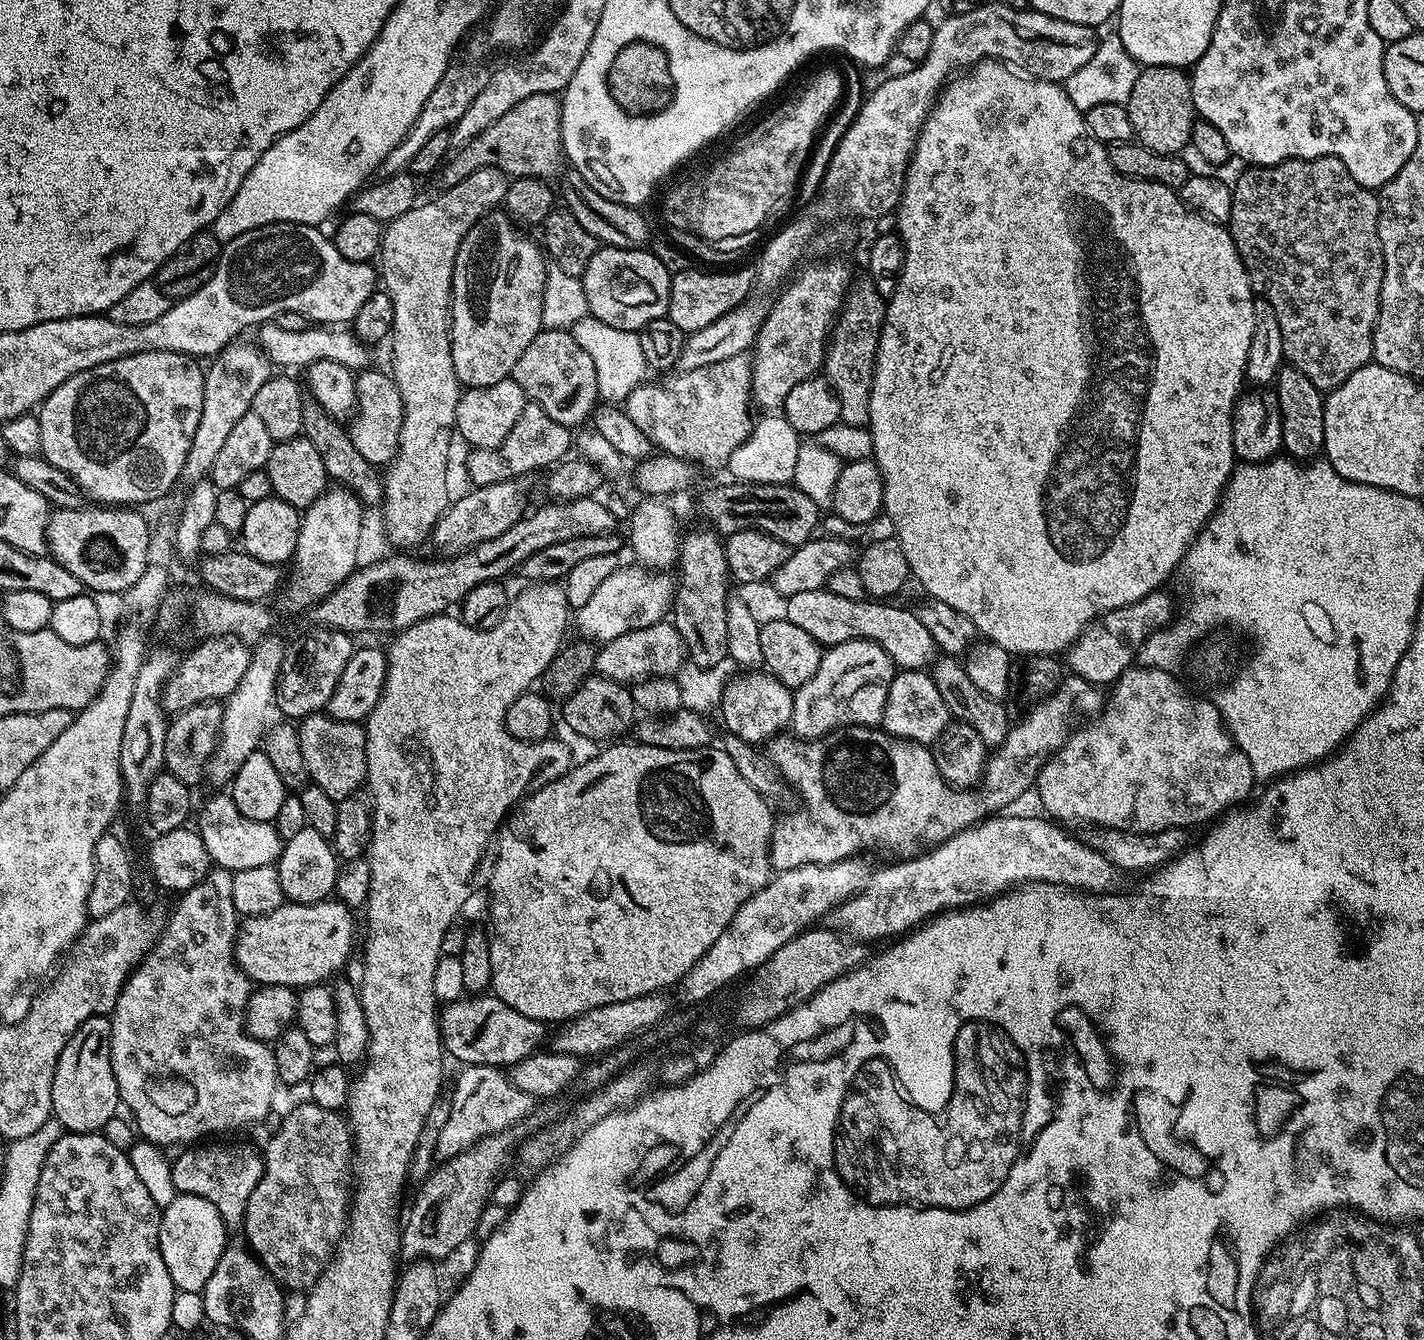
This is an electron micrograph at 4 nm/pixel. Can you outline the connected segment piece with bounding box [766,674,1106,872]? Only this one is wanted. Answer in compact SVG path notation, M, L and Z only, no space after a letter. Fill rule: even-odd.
M1071 674L1065 675L1064 681L1058 686L1058 690L1054 690L1044 699L1036 704L1020 721L1013 723L1008 729L1006 738L1002 743L995 745L991 749L987 764L984 765L984 778L982 783L975 788L953 788L944 780L942 774L936 765L936 758L933 749L927 744L919 744L913 740L903 740L897 736L890 736L887 732L876 726L865 726L855 724L853 728L838 728L835 732L828 733L827 736L819 740L801 740L795 734L781 734L769 740L766 745L767 759L771 760L772 765L789 785L796 787L796 792L800 795L800 800L804 805L797 812L792 812L789 816L784 816L775 821L772 826L772 841L770 842L770 858L772 859L772 867L776 872L785 872L791 868L798 866L806 866L807 864L833 864L834 862L842 862L848 860L857 853L864 854L867 848L889 848L892 852L900 852L896 854L912 854L921 847L920 843L925 840L925 845L935 846L941 844L943 840L950 839L954 834L958 834L962 830L971 828L972 825L980 823L981 820L999 813L1001 810L1008 810L1015 800L1020 800L1029 791L1033 791L1036 779L1040 777L1042 766L1048 760L1049 756L1053 756L1059 748L1068 740L1070 733L1073 731L1074 723L1072 724L1072 715L1075 714L1076 708L1080 712L1092 712L1088 714L1099 714L1106 703L1106 696L1097 685L1091 684L1083 680L1081 676Z

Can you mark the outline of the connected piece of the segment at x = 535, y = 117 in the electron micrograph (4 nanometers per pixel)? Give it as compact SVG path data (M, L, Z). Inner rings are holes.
M534 94L530 98L522 98L518 106L506 110L498 122L486 126L482 134L478 134L465 148L453 151L439 169L441 185L444 188L453 188L462 183L470 174L483 168L496 168L509 178L517 176L533 176L539 180L555 181L561 175L566 164L564 143L562 142L562 114L560 113L561 97L556 94Z

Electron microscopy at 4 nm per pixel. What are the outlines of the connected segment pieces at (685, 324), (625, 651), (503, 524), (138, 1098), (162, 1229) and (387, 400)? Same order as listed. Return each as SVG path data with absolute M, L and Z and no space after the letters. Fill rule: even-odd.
M751 267L740 268L737 272L722 272L726 270L712 270L716 272L695 272L694 269L688 268L685 272L673 271L671 273L672 285L670 286L669 306L666 319L674 322L678 330L685 334L702 330L702 326L710 326L710 322L718 322L728 312L733 312L735 308L740 307L749 299L748 296L756 284L756 274Z
M661 622L607 640L596 649L595 671L601 676L631 686L649 676L675 677L686 663L686 651L683 639L672 622Z
M524 478L503 480L497 484L485 484L473 487L473 492L451 501L448 511L440 517L432 529L431 543L436 543L437 553L445 557L455 556L468 548L478 546L482 542L490 542L490 538L498 538L498 534L506 534L510 526L514 526L525 515L528 504L528 483Z
M213 866L209 868L206 878L198 882L198 886L194 886L177 899L180 901L177 902L176 909L169 914L168 925L157 935L155 944L148 949L144 959L132 969L132 974L125 981L124 988L116 999L114 1010L110 1014L112 1022L110 1062L114 1066L114 1078L118 1082L121 1105L132 1111L132 1116L136 1119L136 1128L141 1132L139 1135L159 1146L166 1146L166 1144L184 1146L188 1144L187 1140L199 1141L199 1136L204 1136L207 1132L232 1132L235 1128L244 1128L247 1124L256 1124L259 1120L266 1119L268 1111L272 1108L272 1099L276 1096L276 1088L278 1089L280 1084L275 1051L265 1041L254 1039L244 1029L244 1011L248 1009L248 1000L253 994L254 984L234 959L238 913L234 906L232 873L225 868Z
M177 1193L177 1196L163 1207L159 1224L159 1250L162 1260L166 1264L166 1270L170 1273L172 1284L175 1285L177 1291L201 1293L227 1243L225 1222L218 1212L218 1208L210 1200L198 1195Z
M364 370L356 378L356 406L350 420L350 433L358 454L373 466L387 466L396 459L402 434L402 394L387 371Z

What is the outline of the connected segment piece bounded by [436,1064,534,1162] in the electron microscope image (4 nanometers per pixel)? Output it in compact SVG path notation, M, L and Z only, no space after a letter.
M474 1064L467 1065L463 1071L460 1085L450 1092L450 1118L442 1134L438 1134L436 1158L440 1162L462 1154L462 1150L477 1144L482 1138L505 1132L507 1128L516 1128L519 1120L526 1119L532 1112L534 1097L526 1090L518 1090L507 1071L490 1065Z

